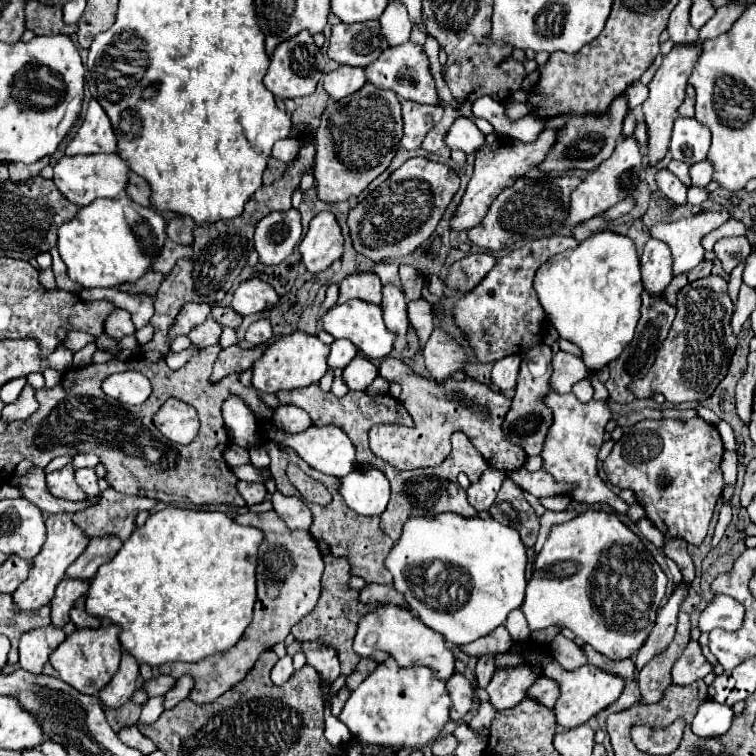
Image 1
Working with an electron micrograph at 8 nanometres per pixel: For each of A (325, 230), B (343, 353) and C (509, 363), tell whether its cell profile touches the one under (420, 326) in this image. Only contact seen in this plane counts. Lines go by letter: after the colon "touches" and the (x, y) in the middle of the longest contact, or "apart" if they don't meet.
A: apart
B: apart
C: apart

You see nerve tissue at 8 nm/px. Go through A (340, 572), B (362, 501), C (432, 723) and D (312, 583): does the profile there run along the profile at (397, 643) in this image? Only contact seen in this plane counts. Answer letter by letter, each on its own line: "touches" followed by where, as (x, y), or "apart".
A: touches (356, 633)
B: apart
C: touches (416, 665)
D: apart

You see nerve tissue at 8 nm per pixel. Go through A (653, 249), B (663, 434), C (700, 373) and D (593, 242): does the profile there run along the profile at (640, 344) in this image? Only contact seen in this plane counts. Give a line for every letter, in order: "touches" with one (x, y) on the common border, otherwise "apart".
A: touches (651, 294)
B: apart
C: touches (656, 356)
D: touches (634, 331)

